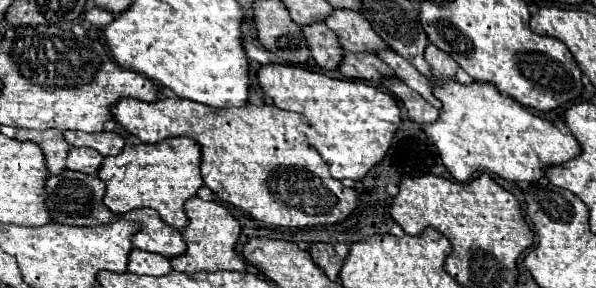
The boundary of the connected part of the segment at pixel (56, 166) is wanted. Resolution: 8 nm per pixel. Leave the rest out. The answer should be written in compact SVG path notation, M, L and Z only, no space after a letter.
M18 128L16 138L20 142L34 142L42 148L50 174L58 174L58 172L66 170L66 152L70 150L70 144L66 144L62 132L58 132L58 130L38 132L38 130Z

